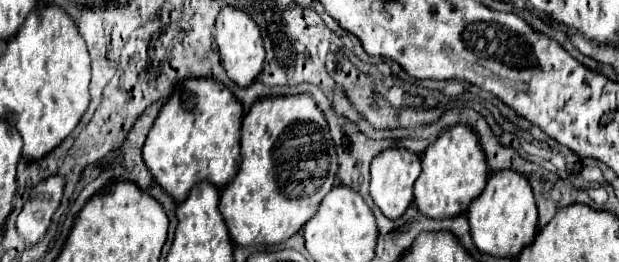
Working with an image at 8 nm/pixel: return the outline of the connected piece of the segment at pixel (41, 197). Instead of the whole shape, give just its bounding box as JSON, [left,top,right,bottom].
[16,174,66,244]

